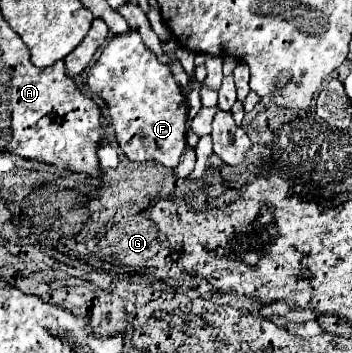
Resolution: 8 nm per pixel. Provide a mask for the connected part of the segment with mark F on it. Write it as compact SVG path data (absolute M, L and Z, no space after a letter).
M130 31L126 37L114 37L106 43L100 59L90 67L86 83L100 99L104 99L120 149L130 161L156 161L170 169L180 163L186 149L184 125L188 119L188 101L174 81L170 67L156 61L154 53L146 49L138 33Z

